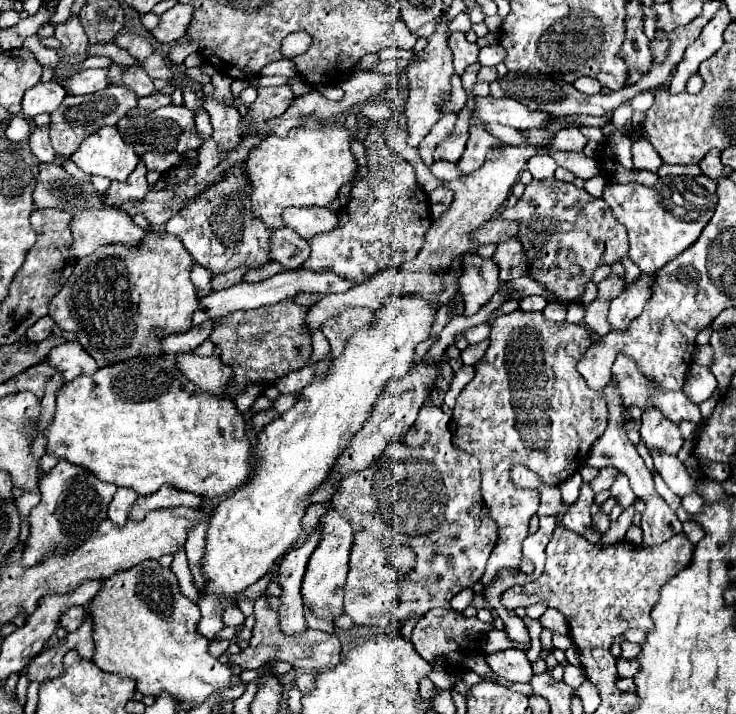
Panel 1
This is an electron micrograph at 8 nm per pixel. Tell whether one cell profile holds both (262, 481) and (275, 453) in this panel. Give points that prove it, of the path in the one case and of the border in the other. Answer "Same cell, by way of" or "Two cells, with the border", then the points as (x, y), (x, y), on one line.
Same cell, by way of (264, 466)

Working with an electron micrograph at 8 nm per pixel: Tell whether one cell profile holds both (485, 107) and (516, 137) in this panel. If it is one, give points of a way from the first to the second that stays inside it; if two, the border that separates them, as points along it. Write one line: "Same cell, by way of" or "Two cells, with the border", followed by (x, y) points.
Two cells, with the border (486, 123), (503, 124), (515, 128), (516, 130), (523, 131)

